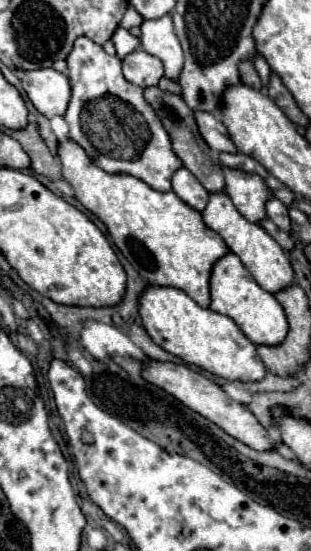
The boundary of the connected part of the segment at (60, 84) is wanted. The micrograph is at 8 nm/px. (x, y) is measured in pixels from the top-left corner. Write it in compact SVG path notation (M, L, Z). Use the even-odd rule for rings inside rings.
M36 69L20 71L18 77L28 99L44 117L64 115L70 101L70 83L64 73L54 69Z

